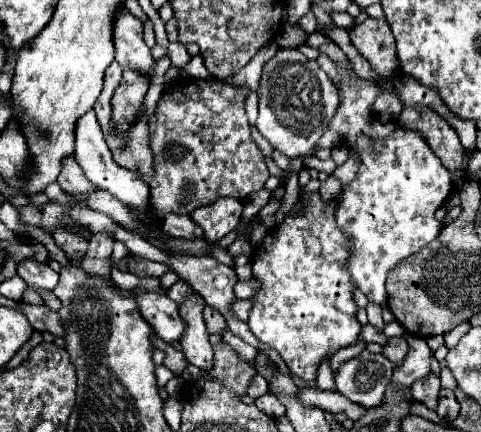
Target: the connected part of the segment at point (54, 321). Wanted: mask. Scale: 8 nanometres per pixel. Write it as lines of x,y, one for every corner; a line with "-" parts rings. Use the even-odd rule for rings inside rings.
24,303
20,311
28,317
28,321
30,321
30,325
32,325
34,329
38,329
38,331
50,331
50,333
54,333
56,337
64,337
66,329
64,329
64,325
62,325
62,321
60,321
60,315
58,315
56,311
52,311
50,307

